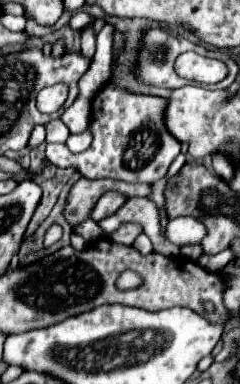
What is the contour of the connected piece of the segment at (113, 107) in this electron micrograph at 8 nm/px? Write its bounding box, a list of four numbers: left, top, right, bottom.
[46,81,180,183]

